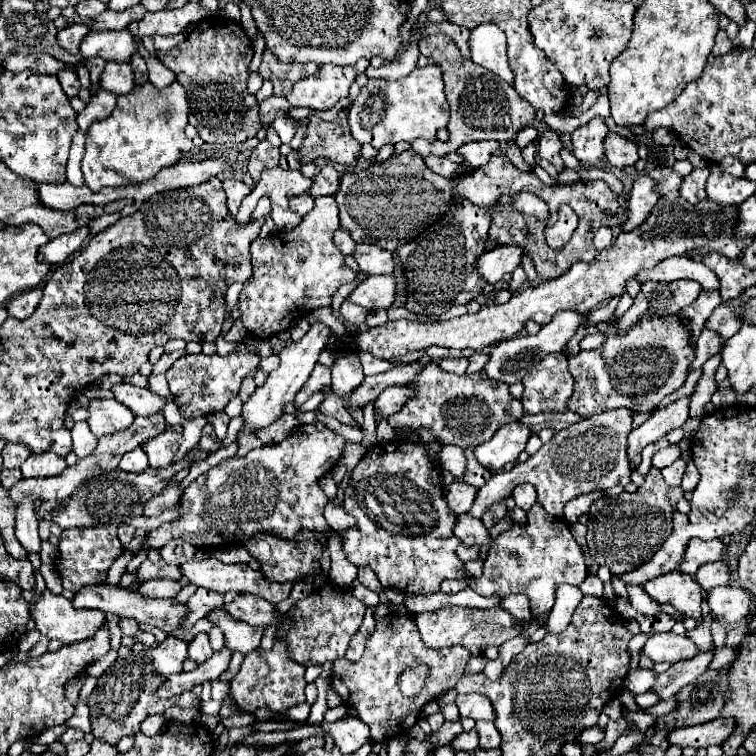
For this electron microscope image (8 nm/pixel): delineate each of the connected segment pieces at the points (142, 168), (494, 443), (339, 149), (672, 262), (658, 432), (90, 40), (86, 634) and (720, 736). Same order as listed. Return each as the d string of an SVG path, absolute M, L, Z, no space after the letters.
M148 82L124 96L118 96L114 112L106 120L94 122L86 134L88 140L86 140L86 154L82 158L82 174L88 188L96 192L106 186L126 186L132 182L144 182L162 168L174 166L186 152L194 148L192 140L188 140L184 134L184 128L188 124L188 114L190 114L188 94L180 82L172 82L164 90Z
M520 420L510 422L508 426L502 426L500 430L496 430L492 440L476 446L474 454L482 466L502 470L504 464L518 460L518 454L526 448L530 434L532 430Z
M340 110L332 122L324 122L318 116L308 118L308 130L302 146L298 148L300 164L314 162L316 158L326 158L334 164L352 166L358 156L362 144L356 142L350 134L348 112Z
M672 256L668 260L662 260L650 270L640 270L636 274L636 280L640 284L644 282L676 282L676 280L696 280L704 290L718 288L716 274L702 264L700 260L692 260L688 256Z
M682 396L668 406L658 408L642 426L628 434L628 456L636 456L644 450L644 446L660 440L674 428L680 428L688 420L688 404L690 396Z
M128 30L90 32L80 46L80 54L84 58L100 56L114 62L130 62L132 56L138 54L138 46L136 38Z
M46 590L34 606L30 606L30 614L44 636L56 638L62 644L88 640L100 626L104 626L104 612L72 610L70 600L56 596L50 590Z
M716 718L706 724L672 730L668 740L670 740L670 744L692 746L692 748L706 748L712 744L722 746L722 742L732 734L734 726L736 726L734 718Z

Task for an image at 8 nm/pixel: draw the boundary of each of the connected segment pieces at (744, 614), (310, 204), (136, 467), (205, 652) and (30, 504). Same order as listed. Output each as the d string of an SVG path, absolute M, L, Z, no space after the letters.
M716 586L706 592L714 620L726 624L746 622L750 616L750 594L738 586Z
M304 192L304 194L296 196L296 198L292 198L292 202L290 202L290 210L298 212L300 216L308 214L312 208L314 208L314 198L312 198L308 192Z
M138 446L136 450L124 454L122 462L120 462L120 470L124 472L144 472L148 468L148 456L144 454L144 450Z
M202 632L194 638L194 642L190 642L190 658L194 662L204 662L208 656L212 656L212 646L208 642L208 634Z
M24 498L16 506L16 538L24 550L38 552L40 538L38 538L38 518L34 514L34 500Z

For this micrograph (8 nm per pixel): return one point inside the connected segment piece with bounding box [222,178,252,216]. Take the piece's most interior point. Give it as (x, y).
(236, 190)

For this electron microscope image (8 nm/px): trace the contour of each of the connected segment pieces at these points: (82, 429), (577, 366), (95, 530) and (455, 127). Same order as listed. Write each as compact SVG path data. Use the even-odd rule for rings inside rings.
M76 422L74 428L70 430L70 434L72 434L72 444L74 444L74 454L78 458L84 458L84 456L92 454L92 450L96 448L98 438L90 432L86 422Z
M642 316L642 320L626 332L608 332L600 348L568 358L574 376L574 392L568 400L568 410L582 418L616 408L628 408L634 414L650 414L666 396L684 386L692 358L694 342L682 316Z
M116 524L108 526L88 526L88 528L68 528L58 536L58 560L56 568L62 576L62 584L66 590L78 592L82 586L104 582L108 576L110 564L122 554L122 544L116 536Z
M434 34L426 36L420 42L420 54L432 58L440 68L444 76L444 94L450 104L450 122L448 132L450 138L444 144L422 144L422 140L412 142L412 148L426 158L428 154L434 156L446 156L450 152L456 152L462 144L474 142L474 140L500 140L510 142L516 138L516 134L528 126L536 118L534 106L524 100L510 84L506 84L502 78L492 74L490 70L484 70L482 66L476 66L470 60L464 60L454 40L446 34Z

